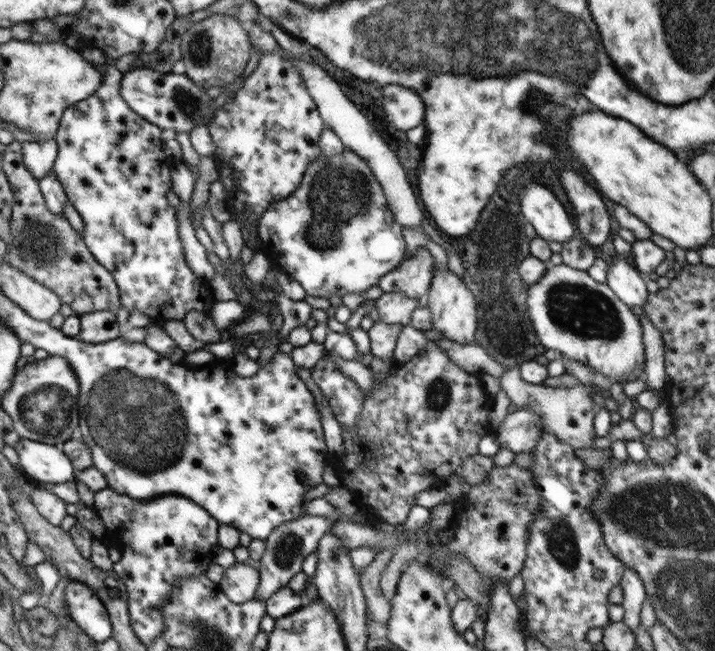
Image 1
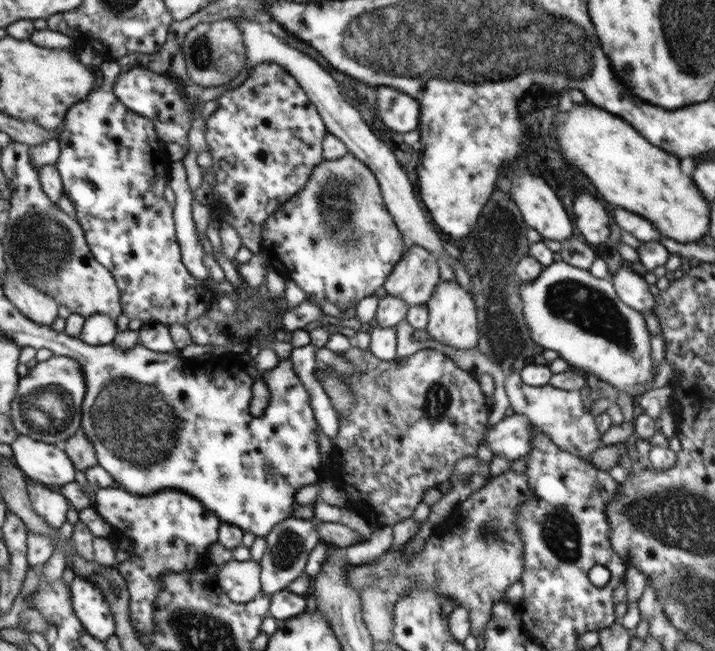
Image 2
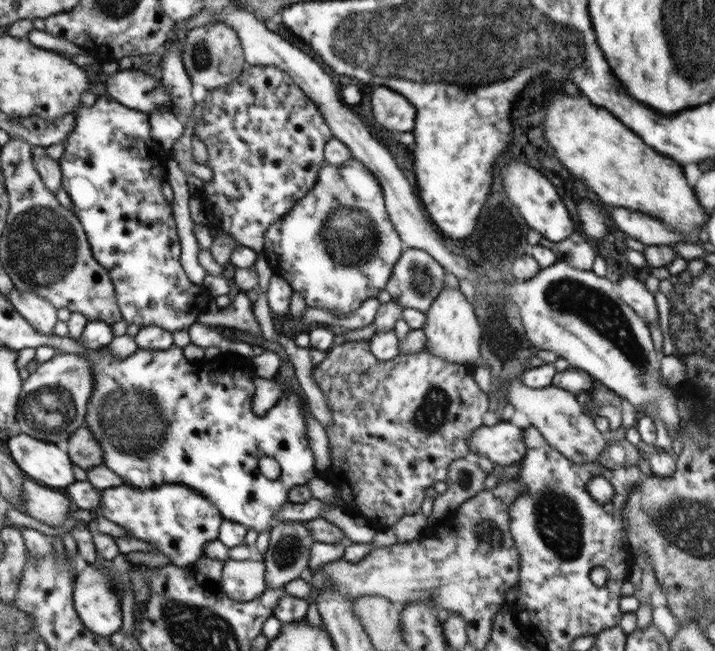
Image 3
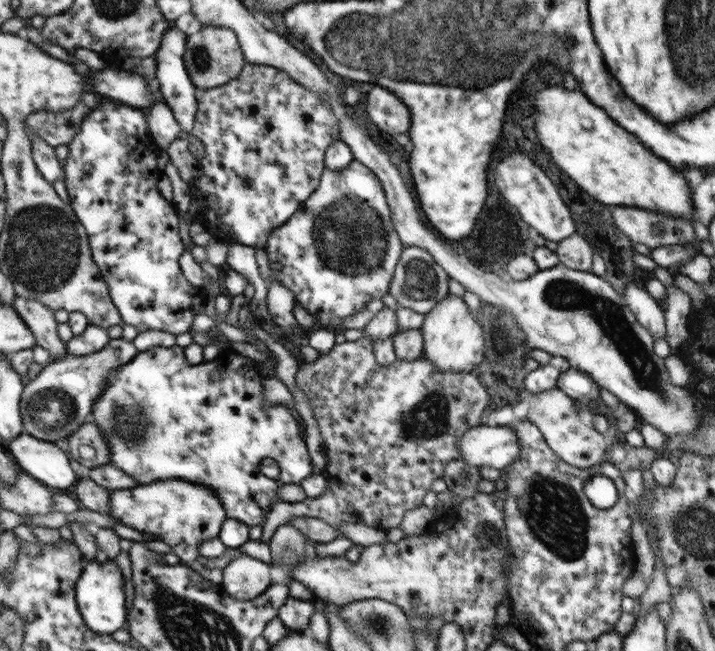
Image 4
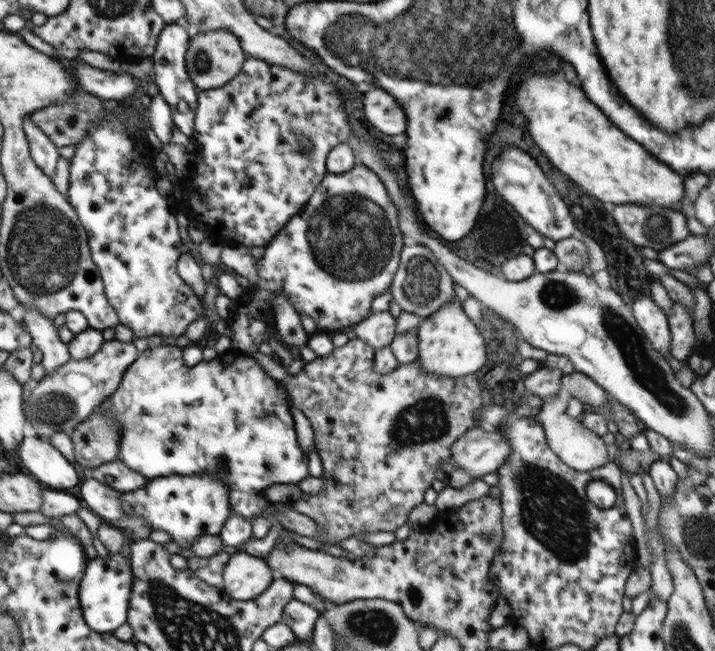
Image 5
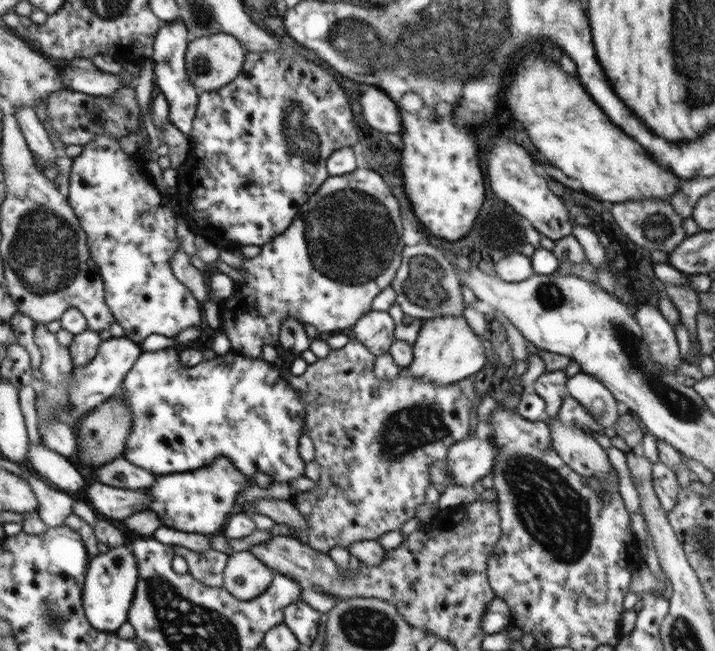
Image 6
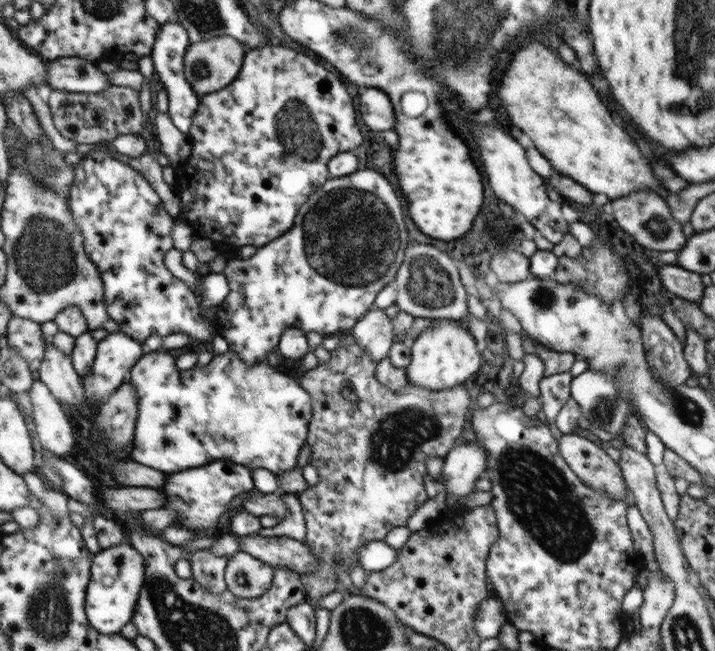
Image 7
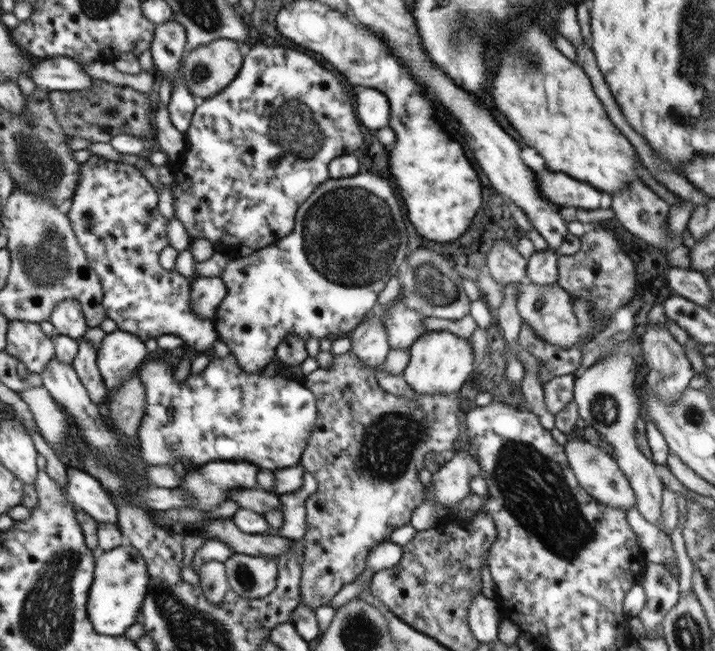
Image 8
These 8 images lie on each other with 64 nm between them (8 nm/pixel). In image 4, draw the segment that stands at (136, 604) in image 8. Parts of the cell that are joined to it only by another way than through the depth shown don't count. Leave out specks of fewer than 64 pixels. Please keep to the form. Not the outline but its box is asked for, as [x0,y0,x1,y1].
[76,559,127,635]

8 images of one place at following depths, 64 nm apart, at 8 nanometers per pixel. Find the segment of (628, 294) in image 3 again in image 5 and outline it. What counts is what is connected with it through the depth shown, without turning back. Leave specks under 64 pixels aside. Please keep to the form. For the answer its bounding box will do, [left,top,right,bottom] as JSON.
[630,293,671,357]

